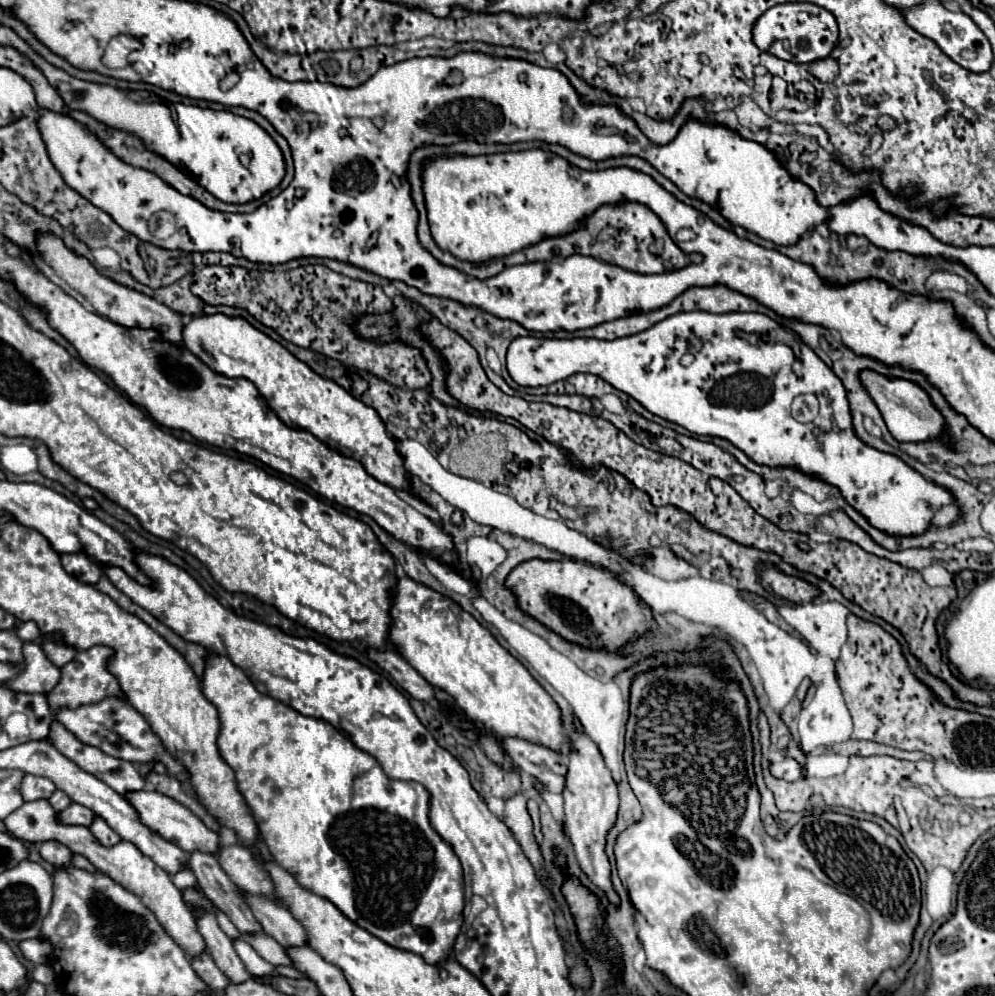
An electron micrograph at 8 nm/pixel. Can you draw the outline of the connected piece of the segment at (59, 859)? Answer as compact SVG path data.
M46 841L40 845L40 855L44 861L48 861L54 867L70 867L72 865L72 851L58 843L58 841Z

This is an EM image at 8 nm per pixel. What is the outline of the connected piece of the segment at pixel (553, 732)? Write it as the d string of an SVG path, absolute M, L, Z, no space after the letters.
M398 577L394 587L392 607L390 607L390 633L388 641L396 651L434 687L442 687L454 697L458 707L474 721L492 729L500 737L522 737L532 743L546 745L560 751L564 731L560 723L560 709L552 697L538 685L538 681L528 673L528 669L512 657L494 637L482 627L470 613L460 609L452 599L440 595L438 591L416 583L410 577Z

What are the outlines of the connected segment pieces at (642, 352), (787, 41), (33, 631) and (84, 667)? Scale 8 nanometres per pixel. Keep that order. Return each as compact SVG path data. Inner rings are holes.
M690 311L690 313L676 313L676 315L670 315L668 319L656 323L654 327L642 331L642 333L636 333L636 335L630 335L630 337L622 337L622 339L614 339L614 341L600 341L600 339L538 339L538 337L516 337L510 347L508 347L508 353L506 353L506 361L508 361L508 373L510 377L522 385L522 387L538 387L538 385L552 385L556 381L564 381L566 377L574 375L574 373L592 373L592 375L598 375L602 377L604 381L608 381L610 385L614 385L616 389L624 391L626 395L634 397L638 403L642 403L650 413L666 419L666 421L672 421L672 423L678 423L682 425L684 429L688 429L690 433L696 433L696 435L710 435L710 437L722 437L722 439L728 439L734 447L738 447L740 451L744 451L754 463L758 465L766 465L766 467L794 467L798 469L800 473L804 475L810 475L810 477L816 477L828 485L834 485L840 489L842 497L846 499L848 505L852 505L860 515L866 517L866 521L876 527L878 531L886 533L886 535L892 535L892 537L918 537L922 533L926 533L930 527L932 527L932 517L938 509L942 509L944 505L954 505L956 503L956 497L946 489L946 487L940 487L936 485L934 481L926 479L924 475L920 475L918 471L914 471L912 467L908 467L902 459L898 459L896 455L890 455L890 453L882 453L870 445L866 445L862 439L858 439L858 435L854 433L852 429L852 419L850 419L850 405L848 405L848 397L846 397L846 391L841 383L840 379L814 355L814 351L810 351L810 347L806 347L806 343L802 343L798 337L792 339L792 343L784 343L782 339L786 337L788 329L780 323L776 323L774 319L770 319L768 315L762 315L762 313L720 313L720 315L714 315L714 313L706 313L706 311ZM686 353L692 353L694 355L694 363L688 365L688 367L682 367L680 365L680 357L686 355ZM768 365L772 365L772 371L770 371L770 379L766 379L766 383L770 383L770 391L774 391L774 395L778 395L778 399L770 399L770 403L762 403L762 407L754 407L754 411L750 411L750 407L738 407L738 403L746 403L748 401L748 381L752 381L756 375L766 375L768 377ZM802 393L814 393L820 401L820 413L818 417L812 421L812 423L798 423L792 415L790 415L790 405L792 405L792 399L796 395L802 395Z
M782 3L758 19L754 25L754 43L758 49L792 63L814 63L826 59L838 41L838 25L834 15L822 9L808 9L808 3Z
M22 623L20 629L16 631L16 635L18 635L20 639L24 639L24 641L32 641L32 639L36 639L36 637L40 635L40 631L38 631L36 623Z
M92 647L92 649L86 649L86 651L78 651L76 657L62 667L60 683L48 693L50 709L52 711L56 711L60 707L72 707L74 709L74 707L84 705L84 703L96 703L98 699L104 699L108 695L124 697L114 675L110 675L106 671L106 661L110 659L110 655L112 655L110 647Z

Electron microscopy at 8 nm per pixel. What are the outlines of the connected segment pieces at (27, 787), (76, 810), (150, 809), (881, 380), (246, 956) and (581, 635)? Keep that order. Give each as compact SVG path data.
M24 775L20 793L24 801L38 801L38 799L50 799L50 795L56 791L56 785L46 777L36 775Z
M72 803L66 811L58 813L58 817L66 825L84 825L84 827L90 827L92 821L94 821L94 811L90 811L88 807L82 807L78 803Z
M136 791L124 797L136 807L144 825L178 847L196 847L198 831L212 831L192 811L162 793Z
M862 369L858 377L866 387L868 395L872 397L872 401L878 405L890 433L898 441L930 441L930 439L942 439L942 435L946 435L944 415L936 409L930 395L918 383L900 377L888 377L872 369Z
M234 941L234 949L238 957L244 961L246 969L254 975L254 979L264 979L264 977L278 977L280 973L276 967L272 967L268 961L264 961L246 941Z
M532 559L512 569L506 587L514 591L522 611L546 623L546 627L558 631L564 639L586 647L606 647L614 651L632 635L644 633L650 627L636 591L612 571L586 561L564 559L558 563L542 563L540 559Z

